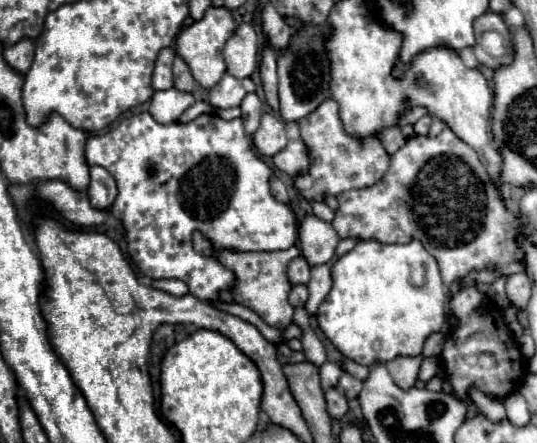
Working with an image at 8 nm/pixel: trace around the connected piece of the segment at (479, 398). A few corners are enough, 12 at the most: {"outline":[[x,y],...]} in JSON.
{"outline":[[479,390],[471,392],[471,400],[479,412],[491,422],[505,418],[505,408]]}

